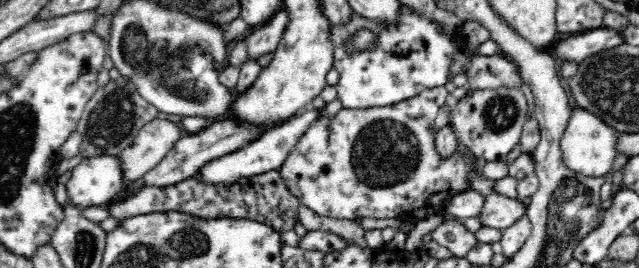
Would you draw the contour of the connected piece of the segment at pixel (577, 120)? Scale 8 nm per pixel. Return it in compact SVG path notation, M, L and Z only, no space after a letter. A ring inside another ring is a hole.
M573 106L571 118L567 122L567 128L561 136L561 155L563 163L569 169L582 174L582 178L597 178L609 173L618 152L616 151L617 137L619 136L612 126L605 124L598 116L581 107Z

